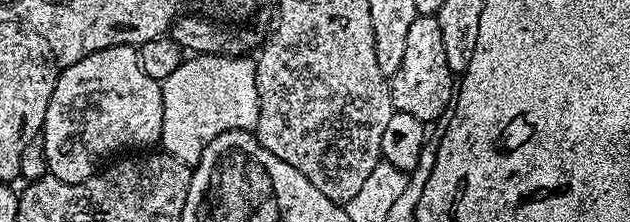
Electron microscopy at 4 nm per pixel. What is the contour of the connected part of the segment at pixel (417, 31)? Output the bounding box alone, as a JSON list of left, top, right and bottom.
[389,16,456,124]

